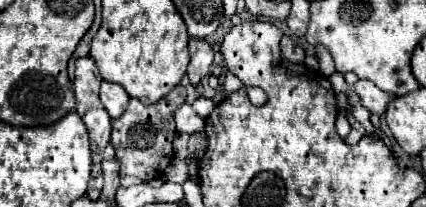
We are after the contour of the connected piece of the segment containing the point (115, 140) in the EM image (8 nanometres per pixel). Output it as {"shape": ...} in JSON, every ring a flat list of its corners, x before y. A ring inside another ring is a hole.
{"shape":[[176,86,168,96,164,96,158,104,144,106,140,100,130,100,124,114,116,120,112,120,112,146,116,150,116,160,120,164,120,176,136,176,144,182,156,180,164,174,168,168,174,152,172,152,172,140,176,136,174,126,174,110,184,104,186,100,186,88]]}

